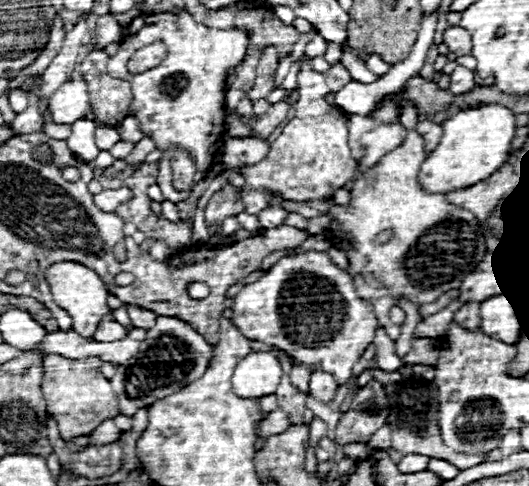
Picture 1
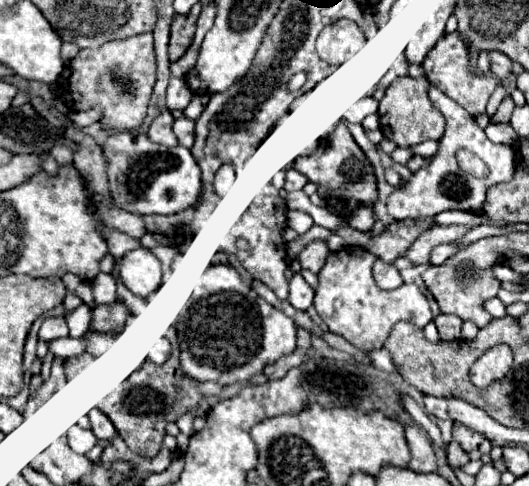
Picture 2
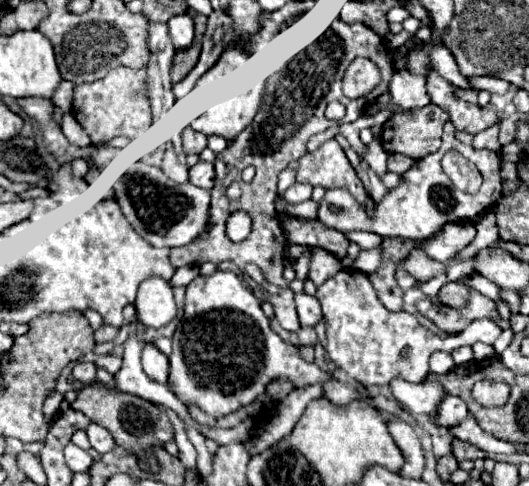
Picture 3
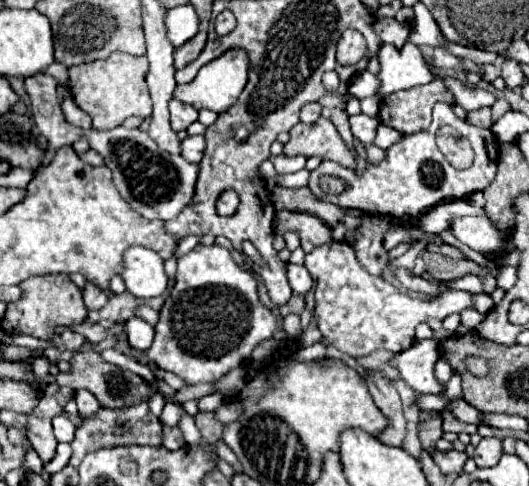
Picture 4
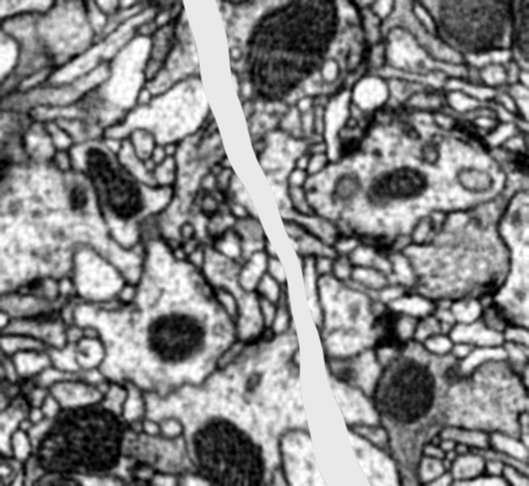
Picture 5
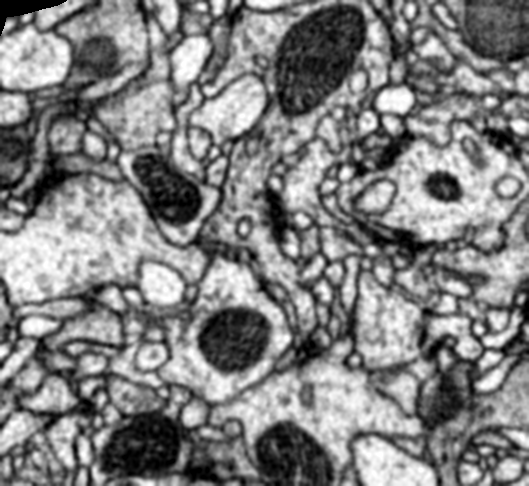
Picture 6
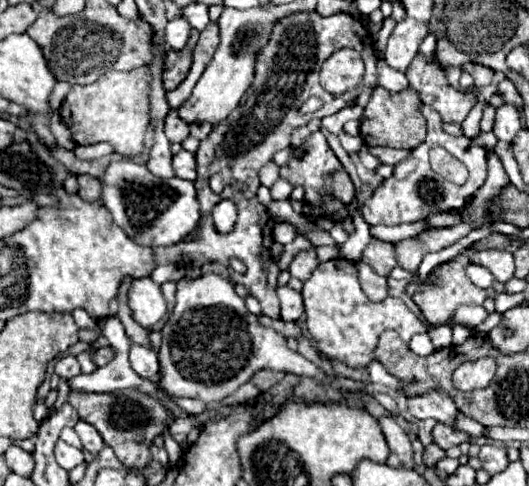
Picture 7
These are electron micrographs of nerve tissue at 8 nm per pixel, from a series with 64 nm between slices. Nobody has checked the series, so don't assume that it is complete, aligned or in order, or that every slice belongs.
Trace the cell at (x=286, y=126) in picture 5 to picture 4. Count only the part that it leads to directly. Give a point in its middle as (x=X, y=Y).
(x=311, y=112)

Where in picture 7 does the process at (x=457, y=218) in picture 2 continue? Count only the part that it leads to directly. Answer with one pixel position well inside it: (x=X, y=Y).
(x=405, y=231)

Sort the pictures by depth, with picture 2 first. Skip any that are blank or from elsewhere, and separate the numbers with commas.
2, 7, 3, 4, 1, 6, 5

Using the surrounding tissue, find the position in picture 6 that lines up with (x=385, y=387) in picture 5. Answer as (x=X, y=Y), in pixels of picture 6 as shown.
(x=420, y=393)

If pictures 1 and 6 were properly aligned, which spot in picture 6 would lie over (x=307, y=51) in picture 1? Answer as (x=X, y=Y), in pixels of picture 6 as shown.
(x=492, y=318)

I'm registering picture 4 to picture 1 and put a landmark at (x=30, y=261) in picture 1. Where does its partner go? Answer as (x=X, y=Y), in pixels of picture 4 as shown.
(x=244, y=38)

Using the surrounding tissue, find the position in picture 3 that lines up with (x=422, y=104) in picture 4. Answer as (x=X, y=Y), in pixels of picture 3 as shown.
(x=430, y=129)

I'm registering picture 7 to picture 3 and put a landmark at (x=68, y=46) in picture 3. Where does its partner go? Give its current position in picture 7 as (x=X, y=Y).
(x=57, y=50)

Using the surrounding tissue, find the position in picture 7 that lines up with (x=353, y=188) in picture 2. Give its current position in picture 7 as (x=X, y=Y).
(x=333, y=195)

